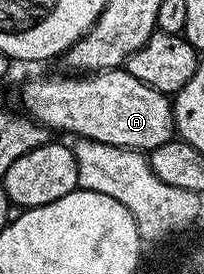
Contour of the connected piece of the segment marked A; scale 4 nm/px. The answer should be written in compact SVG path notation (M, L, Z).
M123 68L90 74L62 74L31 80L23 88L22 111L49 130L72 132L72 137L134 148L144 154L176 135L175 110L168 93L137 82Z

